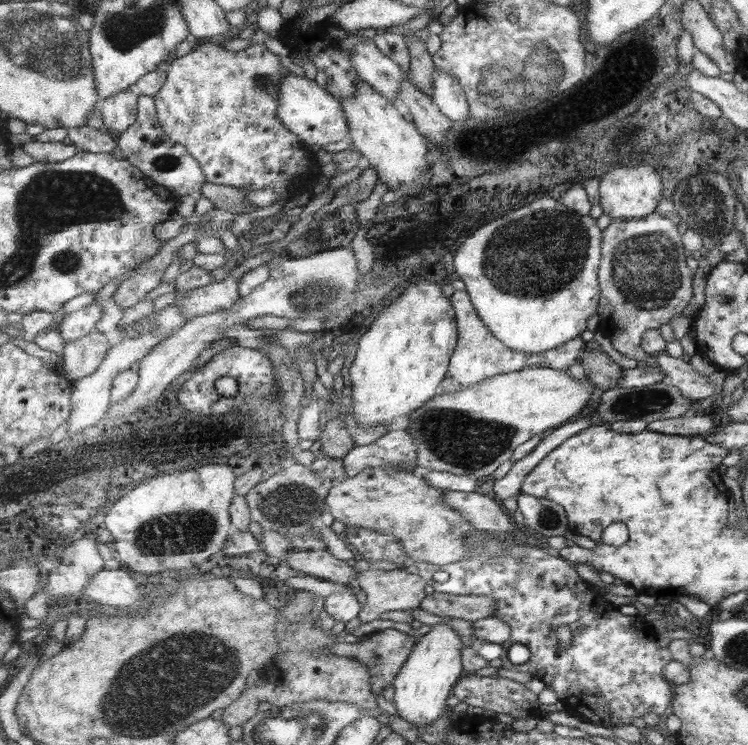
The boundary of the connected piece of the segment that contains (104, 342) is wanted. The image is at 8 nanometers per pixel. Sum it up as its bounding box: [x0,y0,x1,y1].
[63,330,111,381]

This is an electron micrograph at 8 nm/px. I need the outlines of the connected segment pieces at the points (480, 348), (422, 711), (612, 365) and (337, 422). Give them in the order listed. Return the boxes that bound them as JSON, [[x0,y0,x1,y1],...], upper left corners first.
[[443,290,531,393],[393,617,466,728],[582,349,623,391],[319,416,357,459]]

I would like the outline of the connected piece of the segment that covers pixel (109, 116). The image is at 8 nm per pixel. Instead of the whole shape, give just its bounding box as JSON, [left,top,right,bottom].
[99,88,139,136]

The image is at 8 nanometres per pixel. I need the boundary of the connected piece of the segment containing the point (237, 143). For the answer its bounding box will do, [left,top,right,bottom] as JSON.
[154,41,321,199]

